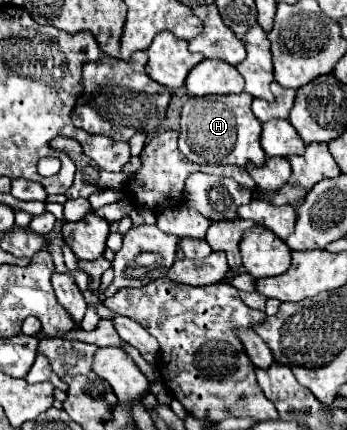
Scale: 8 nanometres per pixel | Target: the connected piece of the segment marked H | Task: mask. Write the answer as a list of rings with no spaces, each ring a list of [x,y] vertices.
[[[249,93],[239,95],[207,95],[207,97],[189,97],[181,109],[181,129],[179,129],[179,151],[193,163],[219,163],[219,165],[247,165],[249,161],[257,167],[265,163],[265,151],[261,149],[261,123],[255,121],[251,113],[253,97]]]

